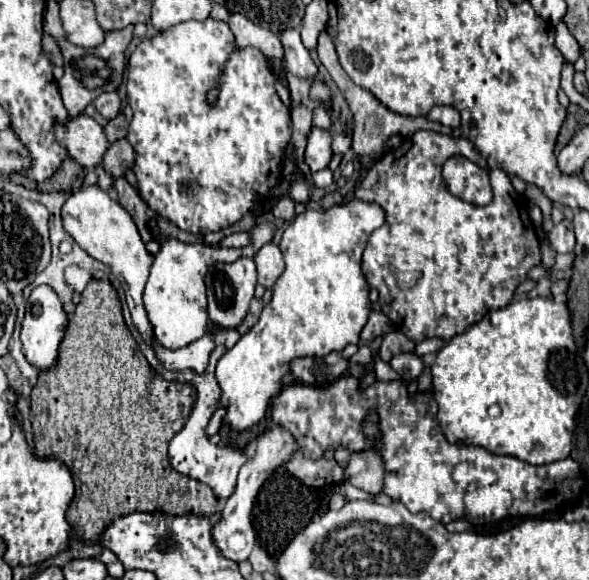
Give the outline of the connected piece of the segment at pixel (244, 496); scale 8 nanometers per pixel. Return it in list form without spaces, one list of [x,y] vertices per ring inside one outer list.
[[[270,428],[268,432],[264,432],[258,440],[256,440],[256,456],[252,460],[248,460],[240,474],[238,474],[238,484],[236,484],[236,490],[234,494],[226,500],[226,506],[222,510],[222,520],[216,524],[216,530],[212,530],[212,536],[214,536],[214,542],[216,546],[220,548],[222,556],[226,556],[228,560],[234,560],[234,562],[242,562],[242,560],[248,560],[250,552],[254,550],[256,546],[256,534],[254,534],[254,528],[252,528],[252,522],[250,522],[250,514],[252,514],[252,504],[254,504],[254,498],[262,486],[262,482],[266,480],[266,476],[278,468],[280,464],[288,462],[288,458],[292,458],[296,450],[296,440],[292,438],[292,434],[288,434],[284,428]]]

